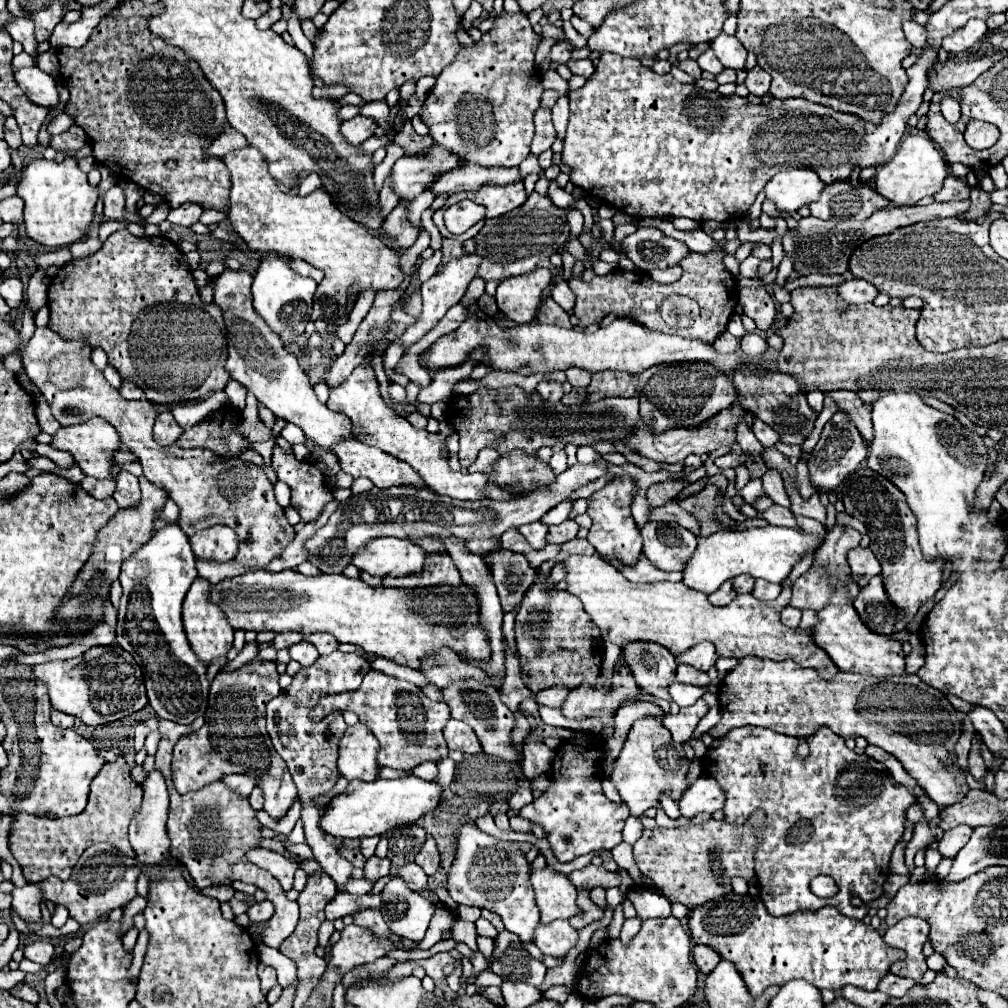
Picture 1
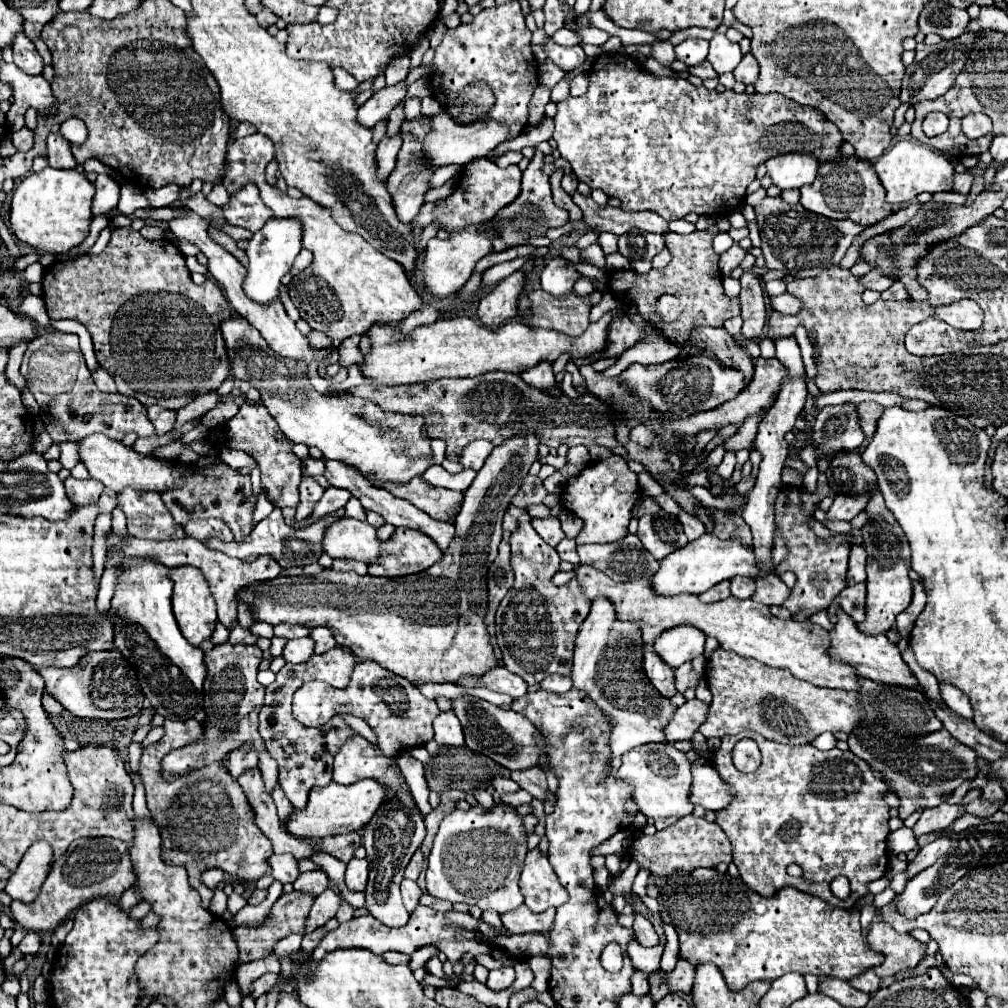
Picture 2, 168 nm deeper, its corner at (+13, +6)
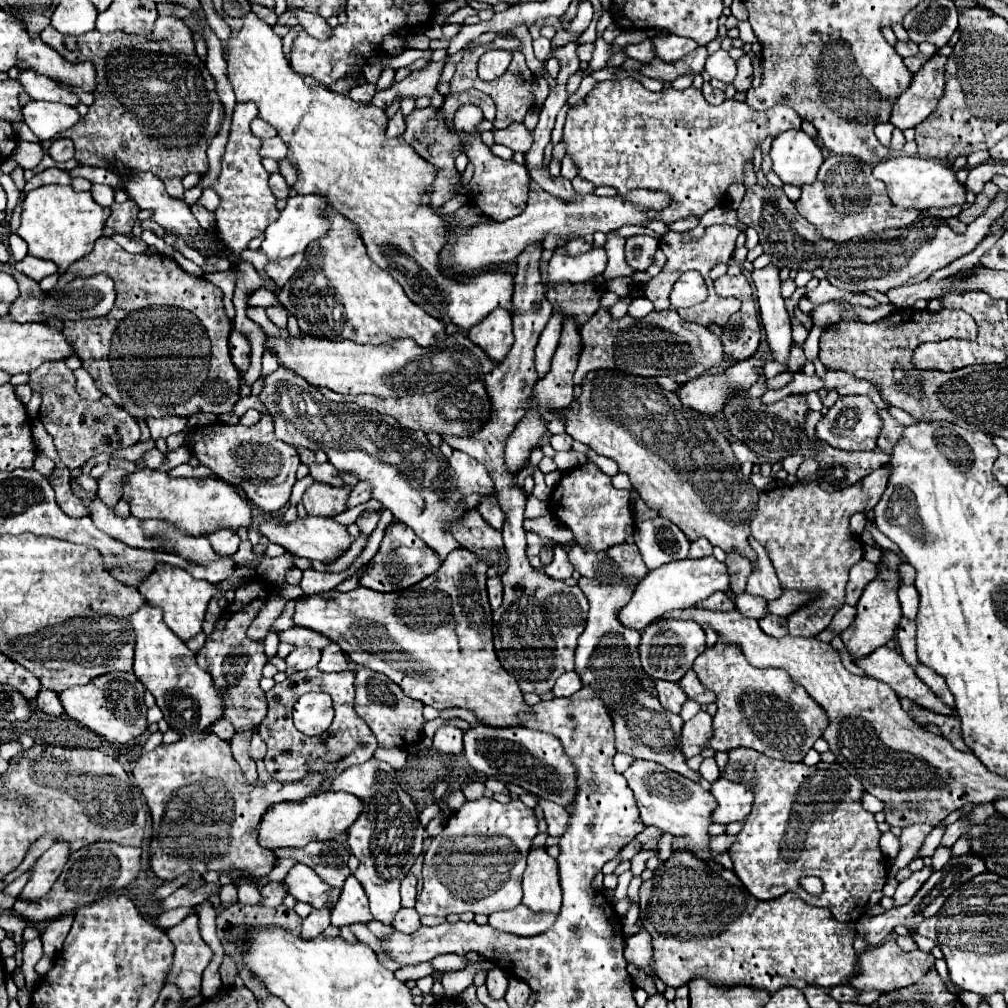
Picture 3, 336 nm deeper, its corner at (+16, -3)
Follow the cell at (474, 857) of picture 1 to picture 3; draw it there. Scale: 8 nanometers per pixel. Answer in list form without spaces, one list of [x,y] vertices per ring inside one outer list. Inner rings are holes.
[[[492,797],[466,801],[424,853],[424,887],[418,895],[416,911],[420,915],[448,917],[450,913],[460,915],[464,911],[490,915],[518,907],[522,903],[520,879],[536,835],[538,819],[520,799],[508,803],[498,803]]]

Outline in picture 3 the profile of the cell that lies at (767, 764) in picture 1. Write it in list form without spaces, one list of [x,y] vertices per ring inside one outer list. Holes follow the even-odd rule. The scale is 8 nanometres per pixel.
[[[752,749],[730,751],[722,777],[728,781],[744,779],[744,783],[756,781],[752,813],[730,847],[734,873],[746,889],[760,901],[792,891],[808,905],[828,907],[838,921],[858,921],[870,893],[880,891],[886,883],[886,859],[878,847],[878,823],[860,803],[864,793],[860,781],[838,763],[808,767],[804,763],[776,761]],[[806,875],[822,879],[824,891],[820,895],[810,895],[802,889],[800,879]]]

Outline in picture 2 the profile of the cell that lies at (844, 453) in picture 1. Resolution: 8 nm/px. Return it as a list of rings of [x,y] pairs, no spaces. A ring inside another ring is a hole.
[[[853,404],[825,406],[813,422],[811,444],[817,448],[819,458],[835,456],[841,452],[857,452],[865,442],[859,426],[859,416]]]

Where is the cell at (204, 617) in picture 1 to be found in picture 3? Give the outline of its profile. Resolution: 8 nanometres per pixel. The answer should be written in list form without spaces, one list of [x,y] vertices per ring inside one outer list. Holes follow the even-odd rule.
[[[156,567],[156,571],[152,571],[152,575],[148,575],[148,579],[144,579],[144,583],[140,583],[140,593],[146,597],[146,601],[150,605],[160,607],[162,613],[164,613],[164,623],[182,641],[188,641],[196,633],[202,631],[208,601],[210,601],[212,595],[218,593],[218,589],[214,585],[210,585],[208,581],[194,579],[182,567]]]

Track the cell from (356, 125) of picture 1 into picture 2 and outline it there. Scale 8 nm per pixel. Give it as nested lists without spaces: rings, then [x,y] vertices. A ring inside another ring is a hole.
[[[399,82],[395,86],[385,86],[383,90],[375,92],[363,106],[357,110],[357,122],[365,128],[373,128],[377,122],[385,120],[389,112],[403,100],[405,84]]]

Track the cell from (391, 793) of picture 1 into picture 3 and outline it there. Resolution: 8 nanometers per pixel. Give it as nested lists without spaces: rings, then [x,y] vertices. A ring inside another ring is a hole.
[[[324,791],[316,797],[306,797],[304,801],[276,803],[270,807],[258,827],[258,843],[264,849],[284,849],[284,847],[306,847],[310,841],[328,841],[336,835],[348,831],[348,827],[364,811],[364,803],[350,793]]]

